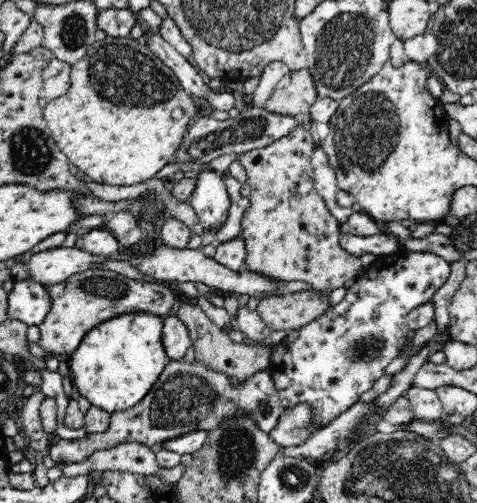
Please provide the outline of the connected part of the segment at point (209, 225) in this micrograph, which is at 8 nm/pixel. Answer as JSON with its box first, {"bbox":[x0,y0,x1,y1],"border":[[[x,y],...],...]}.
{"bbox":[189,169,231,231],"border":[[[203,169],[195,177],[195,189],[189,203],[206,231],[218,231],[227,219],[231,201],[223,180],[223,175],[209,169]]]}

